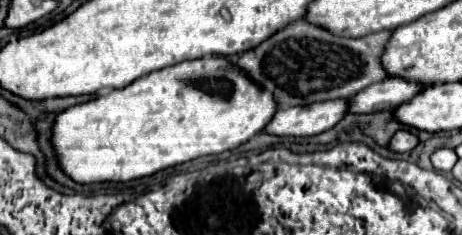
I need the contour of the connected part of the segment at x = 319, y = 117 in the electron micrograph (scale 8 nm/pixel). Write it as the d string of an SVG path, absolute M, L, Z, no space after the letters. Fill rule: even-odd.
M346 99L312 103L306 107L278 109L264 133L276 137L310 137L332 129L348 111Z

